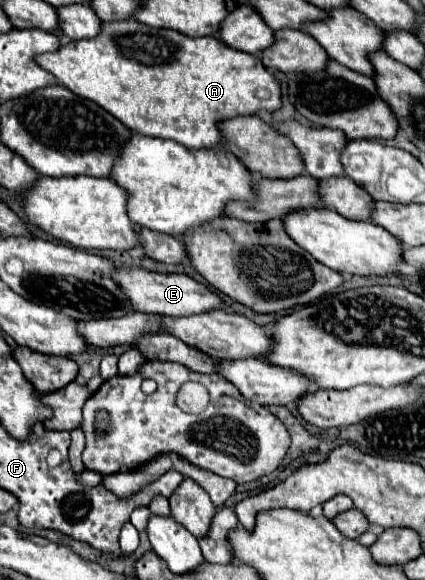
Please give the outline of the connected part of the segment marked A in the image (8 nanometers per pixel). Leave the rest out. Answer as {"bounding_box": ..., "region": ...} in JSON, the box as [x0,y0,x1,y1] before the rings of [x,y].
{"bounding_box":[35,18,281,148],"region":[[[133,18],[125,22],[103,22],[97,38],[71,40],[55,52],[35,56],[35,62],[51,72],[65,88],[73,90],[73,94],[101,104],[103,110],[109,110],[109,114],[129,126],[129,130],[169,138],[189,148],[213,148],[221,144],[221,132],[217,128],[221,120],[255,114],[259,110],[273,112],[281,104],[281,88],[273,74],[265,70],[259,56],[231,50],[213,36],[189,38],[175,30],[145,26]]]}

